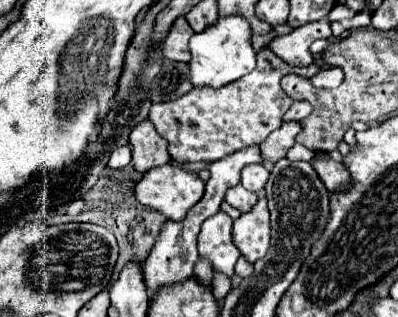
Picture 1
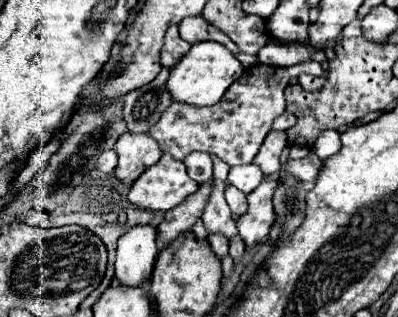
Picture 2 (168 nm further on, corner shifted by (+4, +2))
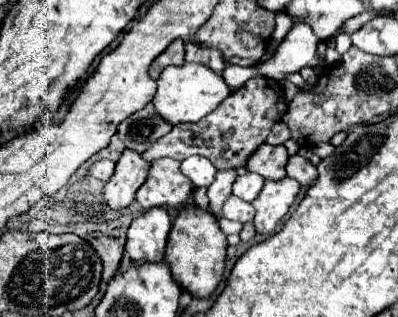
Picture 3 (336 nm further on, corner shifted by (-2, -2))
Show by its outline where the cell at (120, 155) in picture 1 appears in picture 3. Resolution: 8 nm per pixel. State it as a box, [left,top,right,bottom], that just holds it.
[89,159,115,181]

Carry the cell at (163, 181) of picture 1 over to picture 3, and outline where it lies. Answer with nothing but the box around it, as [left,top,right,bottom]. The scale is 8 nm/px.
[137,159,193,209]

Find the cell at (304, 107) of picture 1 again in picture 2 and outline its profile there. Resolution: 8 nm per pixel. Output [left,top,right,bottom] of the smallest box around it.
[273,111,297,131]

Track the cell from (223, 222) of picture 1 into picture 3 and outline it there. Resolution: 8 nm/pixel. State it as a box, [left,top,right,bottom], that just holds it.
[207,171,237,217]

